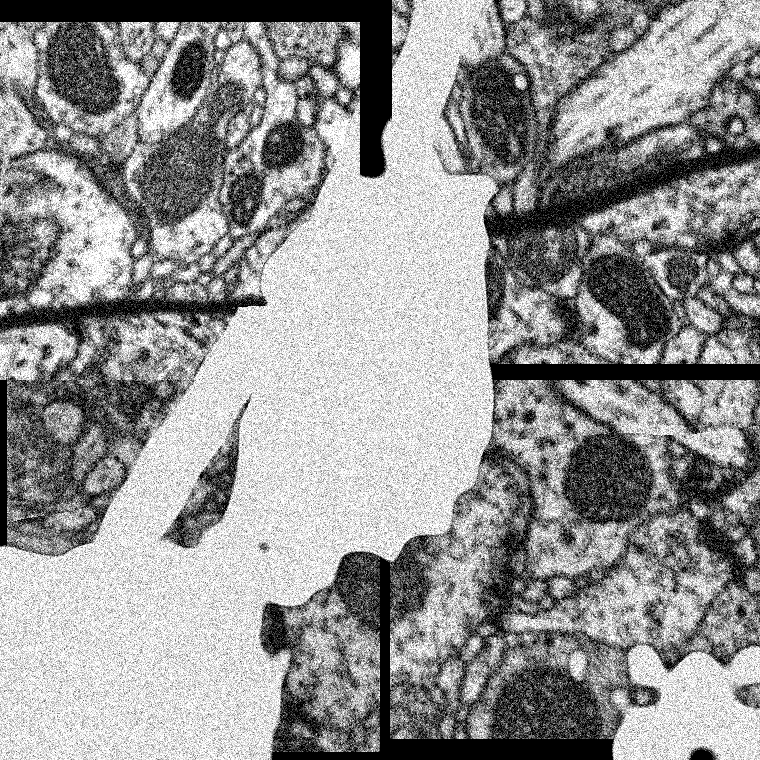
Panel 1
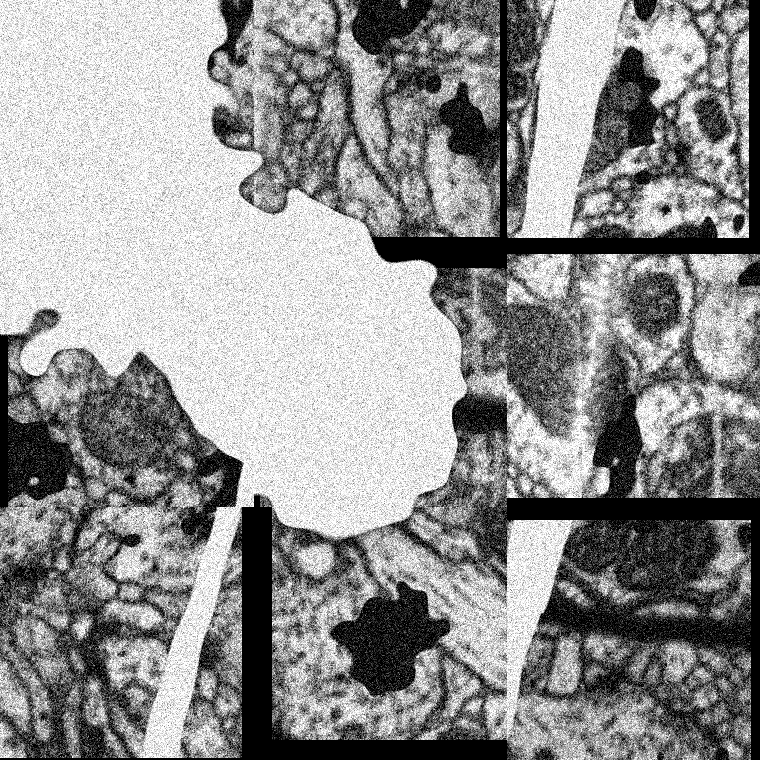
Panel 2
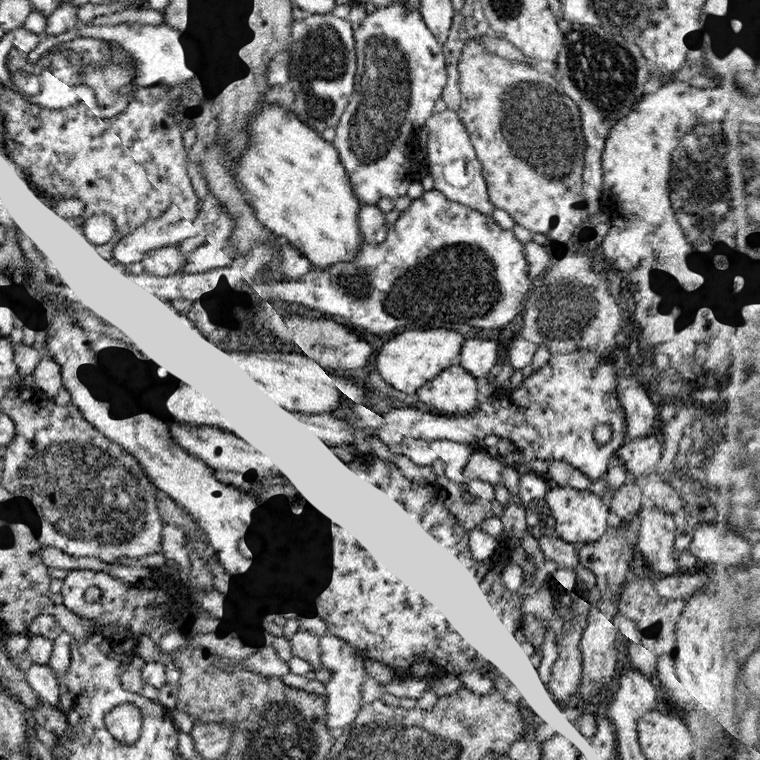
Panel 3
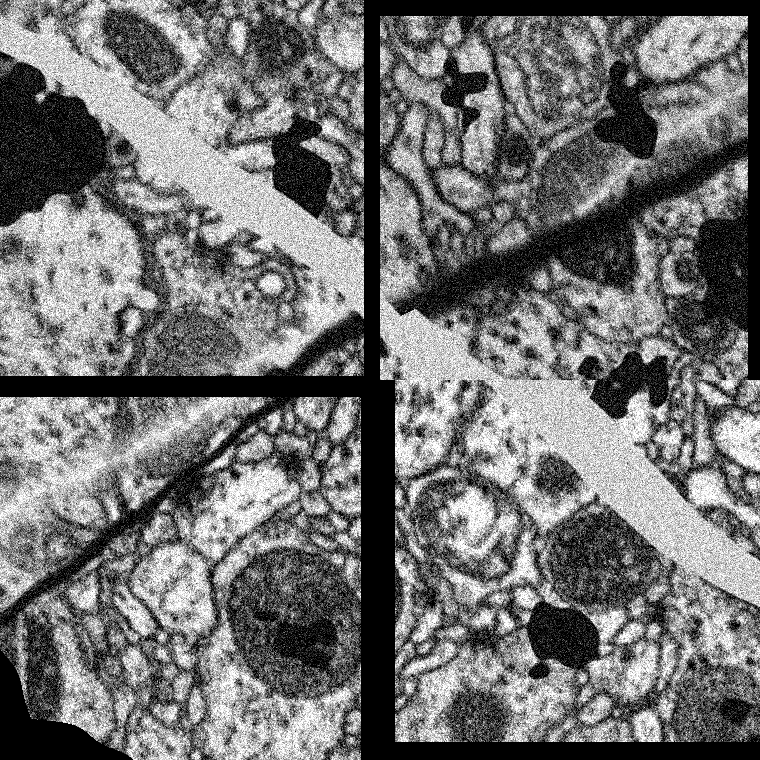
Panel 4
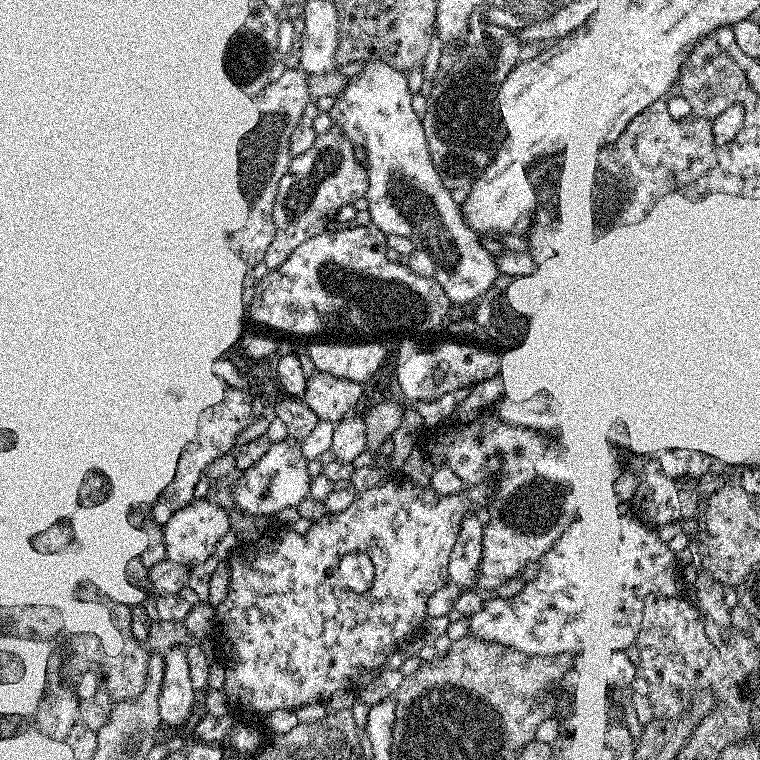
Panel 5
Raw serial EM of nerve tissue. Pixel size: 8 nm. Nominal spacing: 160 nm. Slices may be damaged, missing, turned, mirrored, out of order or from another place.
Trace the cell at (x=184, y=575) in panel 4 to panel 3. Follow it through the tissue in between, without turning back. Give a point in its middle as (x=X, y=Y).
(x=580, y=517)

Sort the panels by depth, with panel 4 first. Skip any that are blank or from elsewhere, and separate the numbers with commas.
4, 1, 5, 2, 3

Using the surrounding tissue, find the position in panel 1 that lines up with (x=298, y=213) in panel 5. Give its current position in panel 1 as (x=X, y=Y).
(x=248, y=204)

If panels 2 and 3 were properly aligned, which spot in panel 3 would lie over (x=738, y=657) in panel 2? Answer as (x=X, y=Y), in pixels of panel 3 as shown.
(x=501, y=448)

